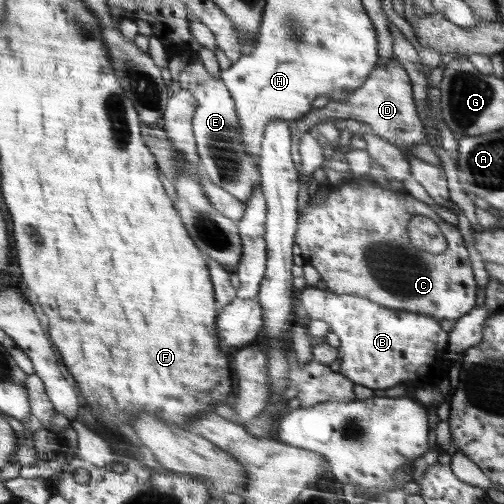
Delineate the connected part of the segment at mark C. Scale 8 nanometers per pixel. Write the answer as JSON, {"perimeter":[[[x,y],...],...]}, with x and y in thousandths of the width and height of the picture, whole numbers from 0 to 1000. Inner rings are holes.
{"perimeter":[[[706,351],[706,361],[692,357],[690,361],[681,361],[669,371],[663,371],[647,391],[643,399],[627,403],[623,393],[615,393],[611,403],[595,417],[595,452],[587,460],[587,488],[595,490],[595,504],[605,520],[605,524],[617,524],[627,532],[637,548],[639,560],[647,562],[649,573],[661,581],[673,581],[675,585],[704,585],[726,591],[734,597],[744,597],[762,609],[776,613],[800,613],[808,619],[831,621],[833,625],[847,625],[849,629],[861,629],[865,635],[877,639],[881,631],[913,631],[927,625],[929,619],[937,617],[940,603],[944,599],[944,560],[940,560],[940,544],[937,544],[937,524],[933,524],[933,512],[929,512],[929,500],[925,500],[925,488],[917,480],[917,468],[909,460],[907,448],[897,448],[895,442],[885,444],[849,405],[817,393],[817,387],[810,381],[776,379],[756,373],[746,367],[746,361],[738,357],[722,357],[714,351]],[[817,429],[837,429],[841,433],[853,433],[861,437],[865,444],[873,450],[877,468],[885,478],[883,496],[873,504],[857,504],[847,496],[837,496],[829,490],[817,486],[813,478],[813,466],[810,466],[810,440]]]}

